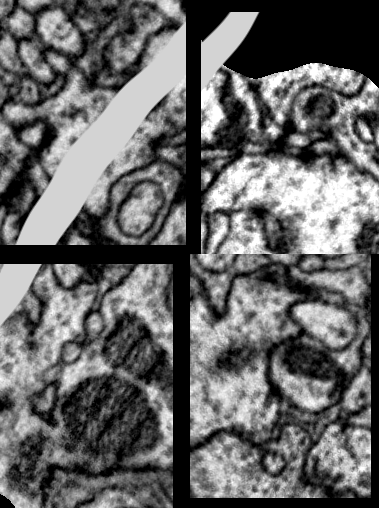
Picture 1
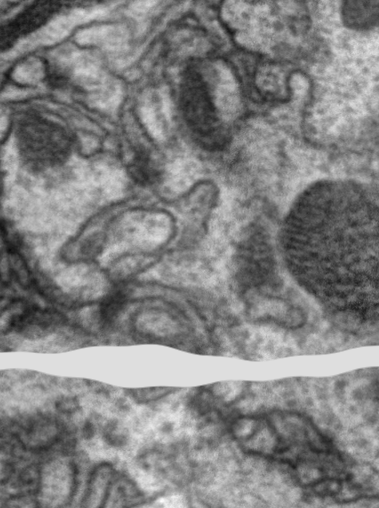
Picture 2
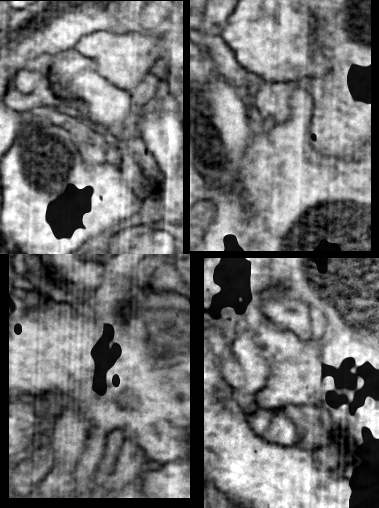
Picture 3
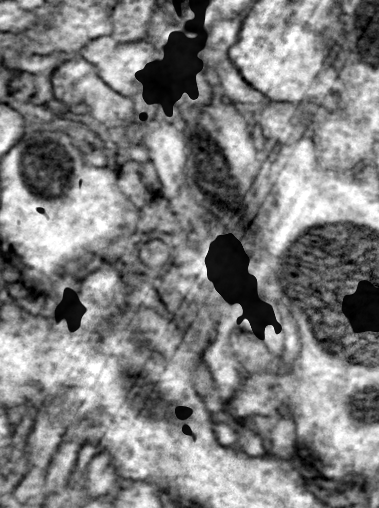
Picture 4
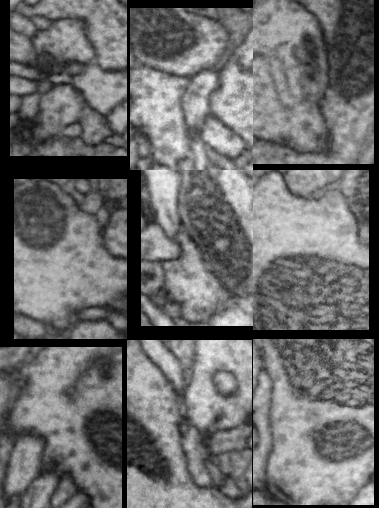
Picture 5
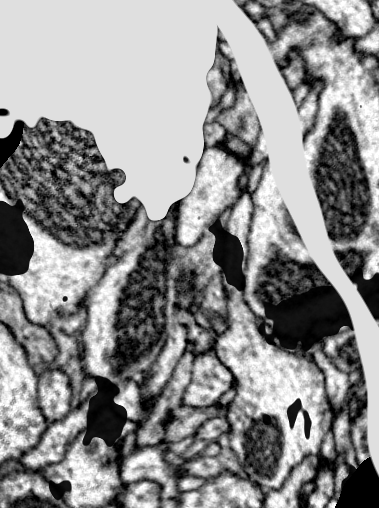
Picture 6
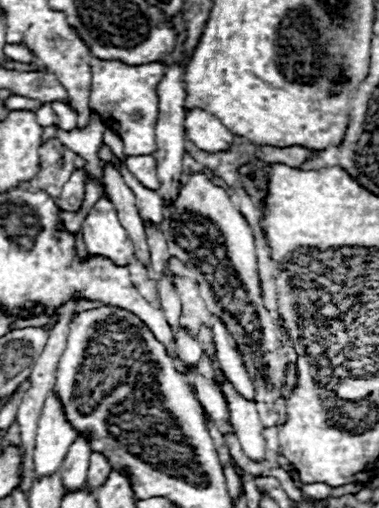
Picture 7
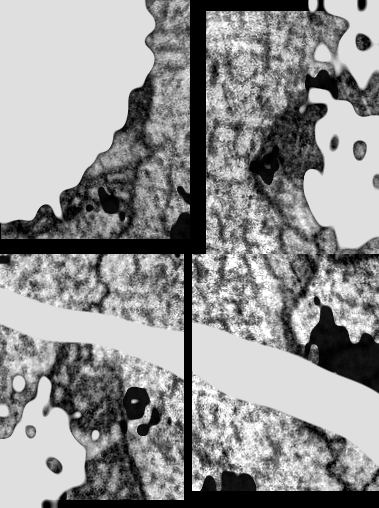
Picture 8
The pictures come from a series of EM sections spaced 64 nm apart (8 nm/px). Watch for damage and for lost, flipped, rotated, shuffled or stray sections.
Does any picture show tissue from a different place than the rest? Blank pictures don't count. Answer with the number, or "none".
8

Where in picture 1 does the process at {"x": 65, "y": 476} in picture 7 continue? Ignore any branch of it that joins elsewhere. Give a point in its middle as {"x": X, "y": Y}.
{"x": 19, "y": 24}

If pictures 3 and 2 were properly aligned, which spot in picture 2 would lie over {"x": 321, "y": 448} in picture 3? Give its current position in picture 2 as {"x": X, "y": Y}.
{"x": 304, "y": 460}

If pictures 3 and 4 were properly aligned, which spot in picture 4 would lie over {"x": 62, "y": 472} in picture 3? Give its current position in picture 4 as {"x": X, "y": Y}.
{"x": 31, "y": 486}

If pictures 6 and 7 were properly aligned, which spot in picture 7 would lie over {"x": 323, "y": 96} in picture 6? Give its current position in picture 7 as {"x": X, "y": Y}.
{"x": 226, "y": 483}

